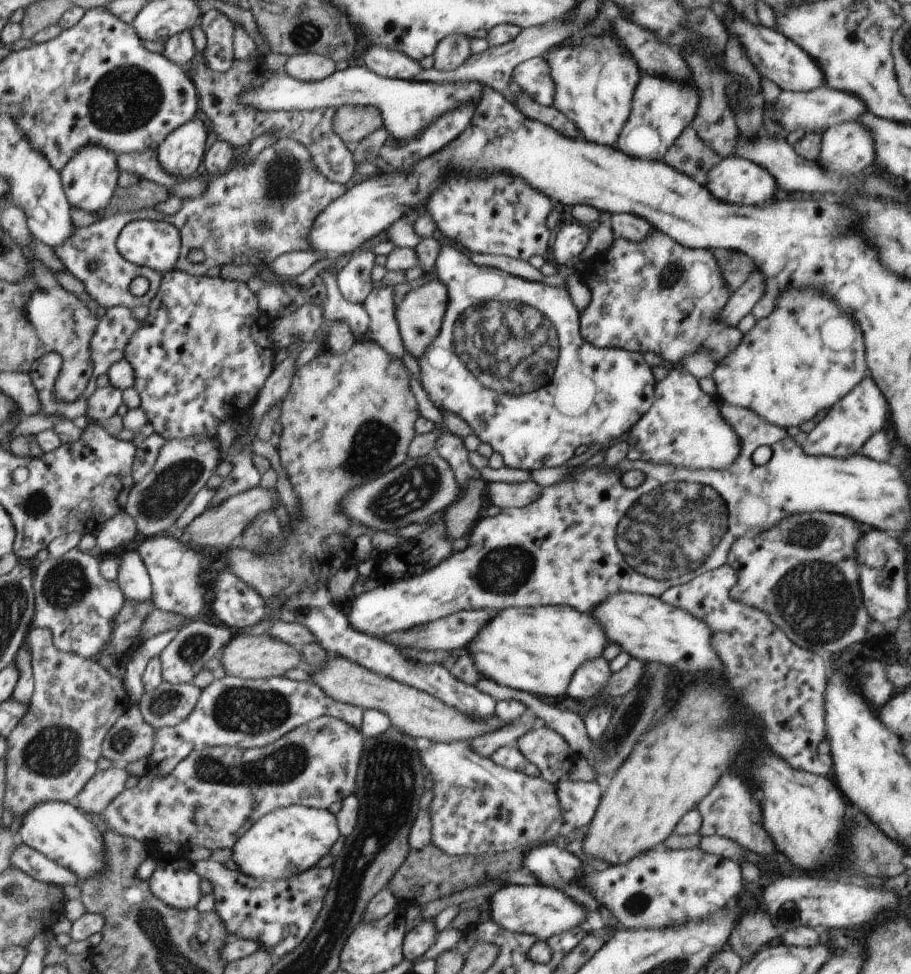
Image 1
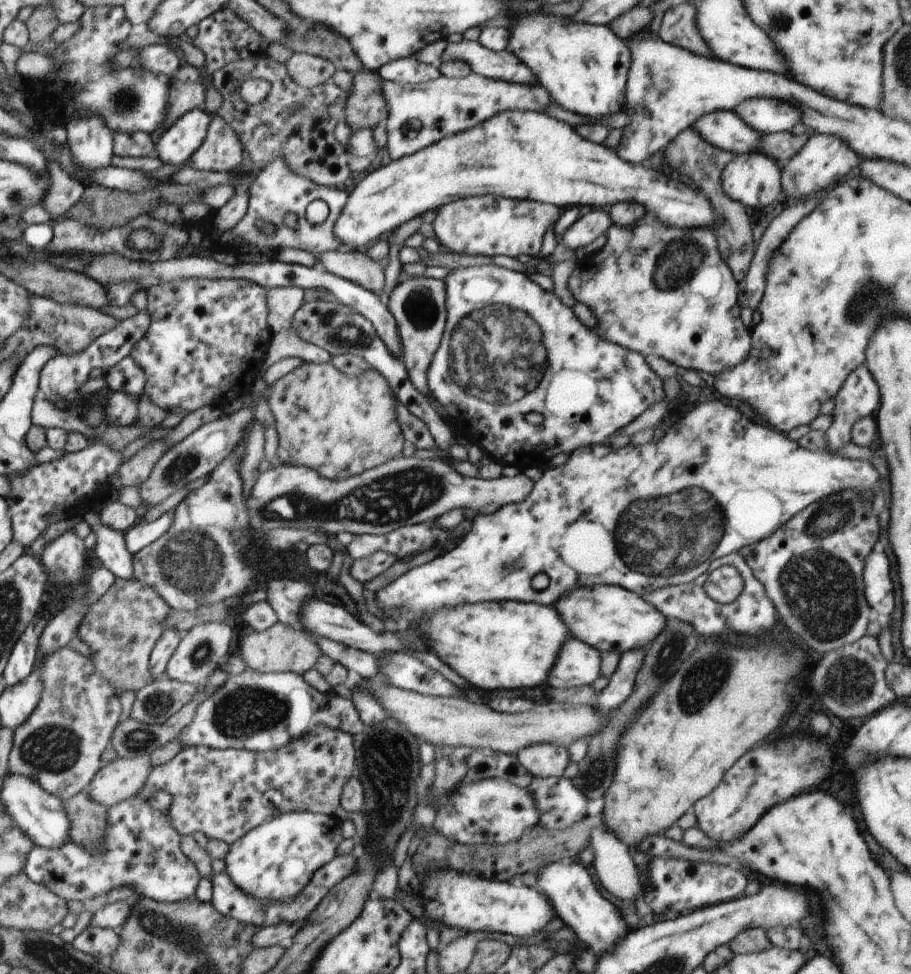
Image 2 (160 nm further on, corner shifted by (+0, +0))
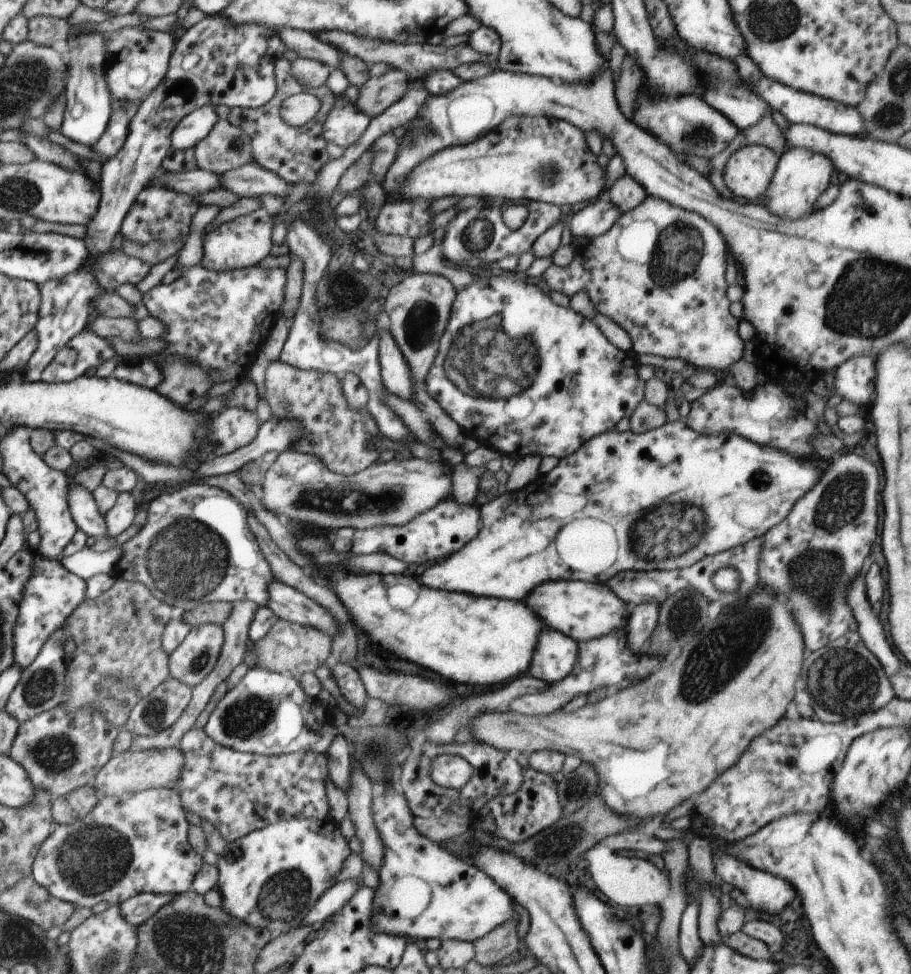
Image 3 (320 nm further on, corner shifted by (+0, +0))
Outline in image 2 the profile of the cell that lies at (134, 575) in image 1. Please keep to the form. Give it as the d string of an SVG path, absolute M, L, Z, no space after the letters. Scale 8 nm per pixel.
M100 511L86 512L83 520L96 534L96 544L92 552L101 560L103 566L115 577L134 579L133 555L126 548L123 532L104 524Z

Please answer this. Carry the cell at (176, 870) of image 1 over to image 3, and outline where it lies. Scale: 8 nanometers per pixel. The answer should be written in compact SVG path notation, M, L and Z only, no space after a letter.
M171 788L148 789L137 793L124 793L122 795L107 795L98 792L98 802L86 816L78 817L70 824L56 824L46 840L40 845L36 858L33 862L32 877L40 886L46 887L48 892L56 899L71 902L75 906L84 906L84 908L92 908L100 902L110 902L110 904L120 905L121 902L132 898L140 893L172 893L180 894L191 890L191 882L194 880L196 873L203 865L202 855L197 854L188 843L188 821L186 821L185 810L181 805L181 796L178 790Z

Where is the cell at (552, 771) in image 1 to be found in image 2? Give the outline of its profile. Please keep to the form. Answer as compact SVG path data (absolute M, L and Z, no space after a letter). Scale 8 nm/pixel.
M538 743L523 748L517 754L520 764L534 777L562 777L571 761L567 748L553 743Z

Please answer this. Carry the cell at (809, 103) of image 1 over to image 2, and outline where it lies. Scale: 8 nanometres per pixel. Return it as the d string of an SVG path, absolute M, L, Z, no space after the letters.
M744 100L736 106L736 114L758 132L784 132L800 122L798 110L780 100Z

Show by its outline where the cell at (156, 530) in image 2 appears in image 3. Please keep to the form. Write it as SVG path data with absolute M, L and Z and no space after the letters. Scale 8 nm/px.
M121 546L103 553L96 553L84 547L75 554L62 557L60 561L65 569L87 581L97 574L113 574L114 566L121 554Z

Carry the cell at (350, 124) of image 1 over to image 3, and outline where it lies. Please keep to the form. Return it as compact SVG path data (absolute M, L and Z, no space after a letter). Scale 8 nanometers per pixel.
M391 68L382 76L370 77L359 88L360 96L354 106L370 118L378 116L406 94L409 83L409 73Z

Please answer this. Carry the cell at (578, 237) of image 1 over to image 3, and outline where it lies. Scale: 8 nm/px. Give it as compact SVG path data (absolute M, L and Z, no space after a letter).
M596 198L586 207L576 212L571 221L571 233L574 238L589 240L610 230L622 212L612 201Z

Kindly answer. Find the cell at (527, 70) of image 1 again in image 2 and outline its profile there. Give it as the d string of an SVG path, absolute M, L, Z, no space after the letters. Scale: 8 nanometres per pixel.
M478 41L449 42L441 60L465 62L472 72L491 79L529 85L538 83L533 72L510 50L493 51Z

